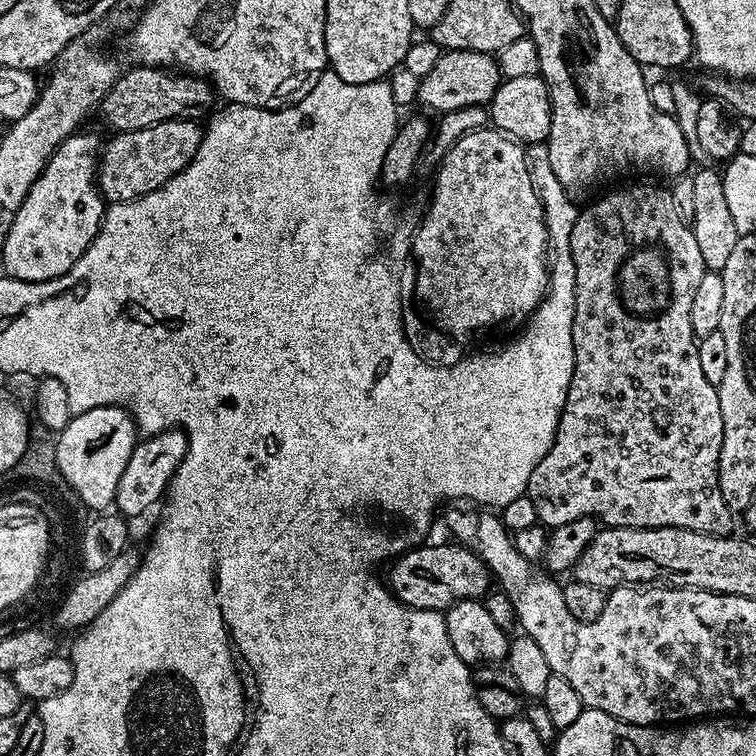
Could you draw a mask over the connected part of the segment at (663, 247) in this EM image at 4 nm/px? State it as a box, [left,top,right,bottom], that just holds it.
[526,184,734,536]

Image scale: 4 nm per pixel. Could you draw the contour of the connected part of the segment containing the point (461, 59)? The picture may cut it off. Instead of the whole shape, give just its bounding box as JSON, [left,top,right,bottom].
[419,50,502,114]

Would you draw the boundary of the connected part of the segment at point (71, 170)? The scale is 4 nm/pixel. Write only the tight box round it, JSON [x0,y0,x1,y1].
[2,131,106,282]

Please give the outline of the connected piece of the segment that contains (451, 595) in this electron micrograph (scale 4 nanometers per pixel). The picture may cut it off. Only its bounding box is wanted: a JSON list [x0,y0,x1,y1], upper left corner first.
[386,542,490,609]

